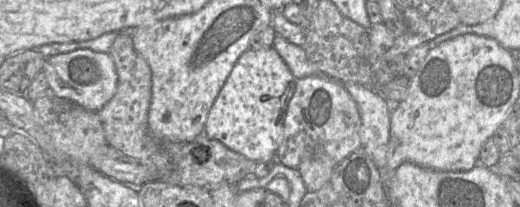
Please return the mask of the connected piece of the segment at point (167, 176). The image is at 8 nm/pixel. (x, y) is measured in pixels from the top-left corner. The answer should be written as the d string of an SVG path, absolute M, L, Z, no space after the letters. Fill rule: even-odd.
M118 34L109 55L118 75L117 90L98 111L109 145L146 165L155 175L156 181L176 186L213 191L223 185L236 186L241 180L254 175L257 162L231 151L217 140L207 138L204 132L192 142L173 143L154 138L148 127L152 85L149 65L134 49L132 37L125 34ZM197 147L204 147L208 151L208 159L203 163L199 163L193 155L193 150Z

